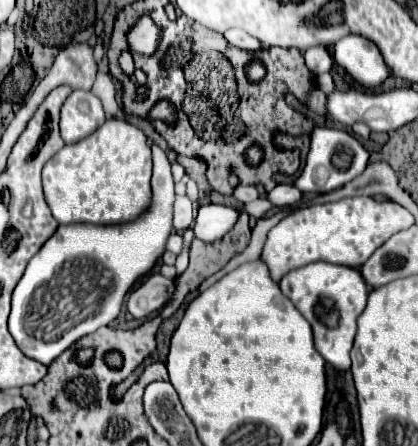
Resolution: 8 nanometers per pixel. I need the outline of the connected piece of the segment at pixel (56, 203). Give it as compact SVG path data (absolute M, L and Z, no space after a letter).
M107 120L101 128L97 128L91 136L79 140L79 142L73 142L73 144L65 144L43 168L43 192L45 192L45 200L53 212L53 218L59 222L59 224L97 224L97 226L111 226L111 224L127 224L127 222L133 222L137 220L143 212L149 210L151 206L151 148L147 146L147 136L135 128L133 124L129 122L121 122L121 120Z

